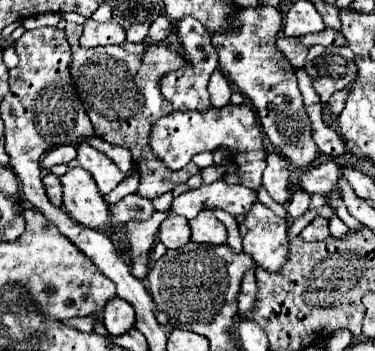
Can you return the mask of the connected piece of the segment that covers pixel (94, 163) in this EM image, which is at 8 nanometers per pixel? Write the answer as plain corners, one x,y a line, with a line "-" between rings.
80,141
75,143
75,147
77,147
77,158
67,162
67,164
53,166
51,172
55,172
57,176
63,176
63,174
67,174
67,170
81,166
87,172
93,174
101,194
109,194
125,178
125,174
119,172
119,168
105,154
97,152
93,146

